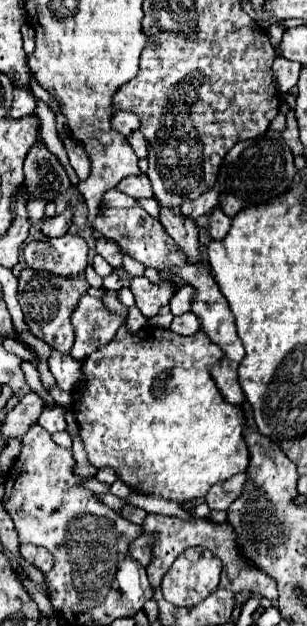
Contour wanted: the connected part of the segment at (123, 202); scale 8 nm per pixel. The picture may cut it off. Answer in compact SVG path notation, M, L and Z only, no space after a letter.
M117 188L107 191L102 198L102 207L129 208L138 206L138 201L120 192Z

